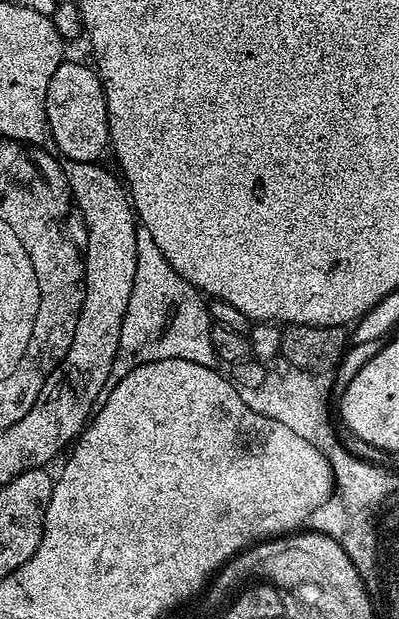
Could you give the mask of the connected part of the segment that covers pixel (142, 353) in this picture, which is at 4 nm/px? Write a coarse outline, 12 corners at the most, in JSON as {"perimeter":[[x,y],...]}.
{"perimeter":[[136,226],[107,387],[149,361],[217,360],[208,300]]}

